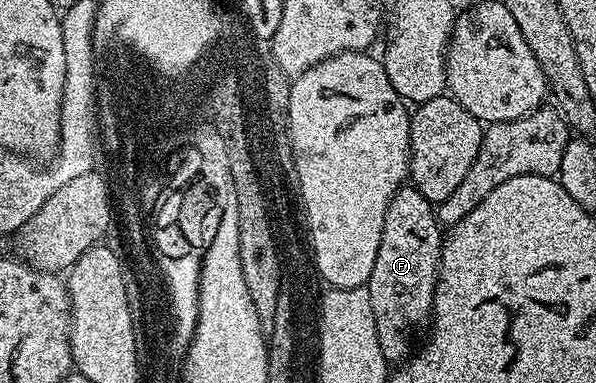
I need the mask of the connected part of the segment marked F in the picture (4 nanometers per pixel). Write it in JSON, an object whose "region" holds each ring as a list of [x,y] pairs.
{"region":[[[402,186],[387,206],[379,238],[379,254],[375,254],[375,266],[371,266],[367,285],[371,294],[371,311],[375,313],[375,334],[379,334],[379,346],[386,361],[408,360],[415,352],[413,339],[430,327],[442,239],[443,228],[434,205],[423,198],[417,188]]]}

